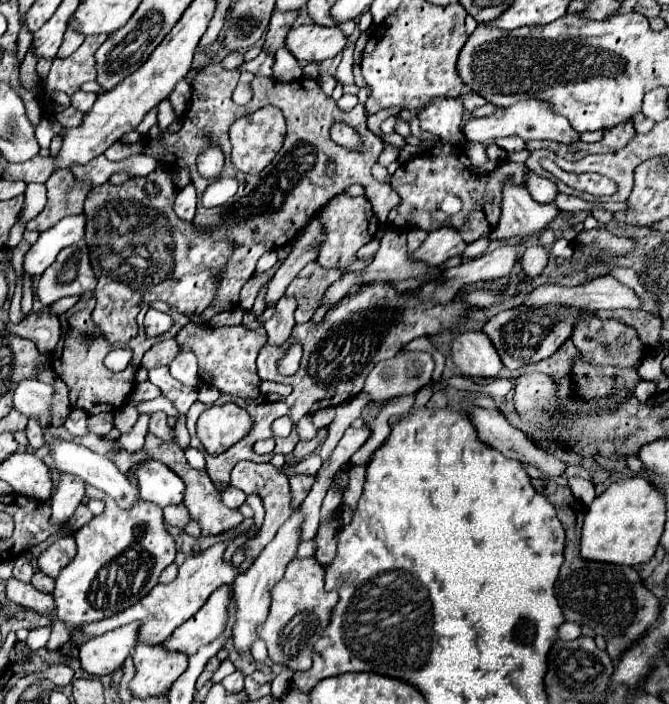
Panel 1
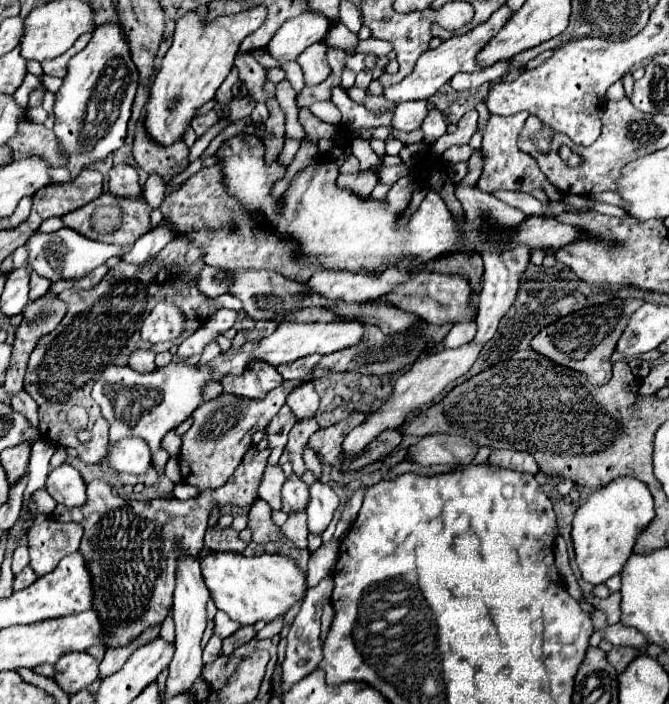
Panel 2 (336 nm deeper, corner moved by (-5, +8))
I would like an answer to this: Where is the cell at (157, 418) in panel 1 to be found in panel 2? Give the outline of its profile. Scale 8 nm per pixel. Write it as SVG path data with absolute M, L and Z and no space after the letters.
M138 349L138 351L134 351L134 355L130 355L130 361L128 361L128 365L134 369L134 371L138 371L138 373L154 373L158 367L156 367L156 363L154 363L154 353L152 351L148 351L148 349Z

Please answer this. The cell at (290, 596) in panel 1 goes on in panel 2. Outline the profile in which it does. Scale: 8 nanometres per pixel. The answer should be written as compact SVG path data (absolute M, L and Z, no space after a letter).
M212 551L202 559L202 575L220 611L240 625L254 625L256 621L272 621L284 615L308 591L308 577L296 559L280 553L264 553L244 557L232 551Z

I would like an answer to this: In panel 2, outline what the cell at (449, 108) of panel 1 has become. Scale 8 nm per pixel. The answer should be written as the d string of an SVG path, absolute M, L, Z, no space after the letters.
M406 101L400 103L392 117L392 127L398 131L414 131L422 127L422 121L428 115L426 101Z

